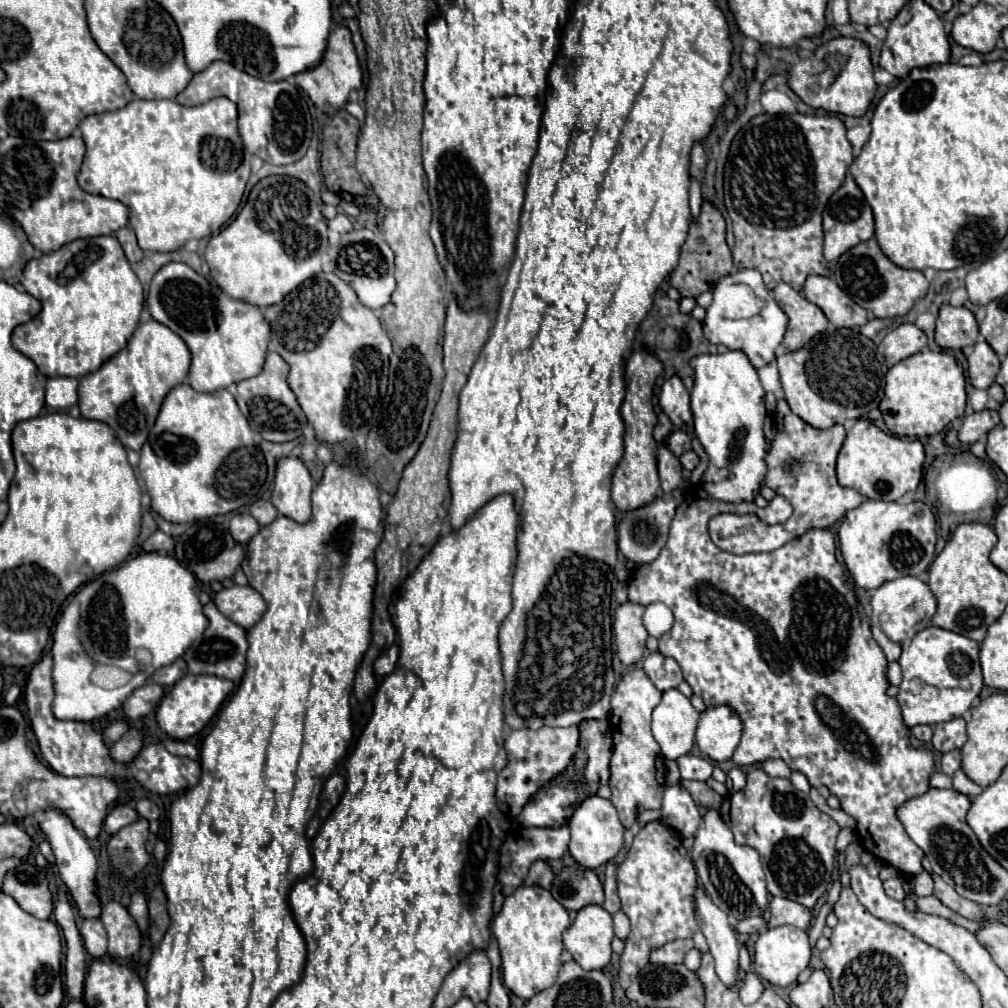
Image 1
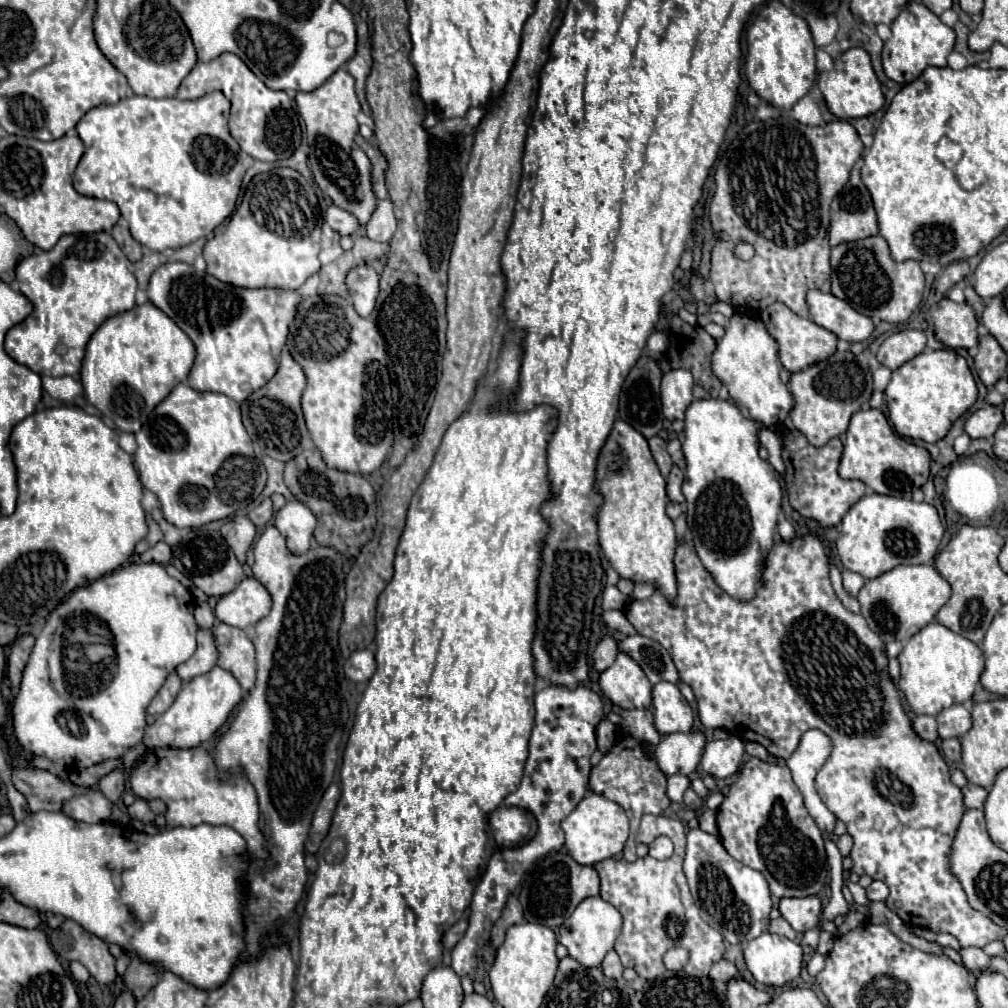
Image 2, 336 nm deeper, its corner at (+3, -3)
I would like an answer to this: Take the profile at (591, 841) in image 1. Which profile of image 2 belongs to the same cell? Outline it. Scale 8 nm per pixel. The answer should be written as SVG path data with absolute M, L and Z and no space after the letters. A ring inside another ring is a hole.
M588 794L570 816L562 820L566 832L566 850L578 864L596 864L600 860L618 856L628 840L628 816L624 808L600 794Z

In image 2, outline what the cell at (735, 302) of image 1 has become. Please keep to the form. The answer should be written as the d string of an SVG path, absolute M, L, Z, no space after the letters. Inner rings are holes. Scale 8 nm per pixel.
M734 314L726 326L726 334L716 344L712 356L712 372L728 388L730 398L740 408L746 408L750 418L760 422L764 428L780 426L790 410L794 408L794 398L778 376L778 346L774 338L766 332L760 320L746 314Z

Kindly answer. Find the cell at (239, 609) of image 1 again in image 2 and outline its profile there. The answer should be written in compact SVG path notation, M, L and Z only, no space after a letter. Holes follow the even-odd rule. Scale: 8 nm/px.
M244 578L236 590L222 596L216 604L216 618L224 624L246 628L268 616L272 608L272 598L268 590L254 578Z

